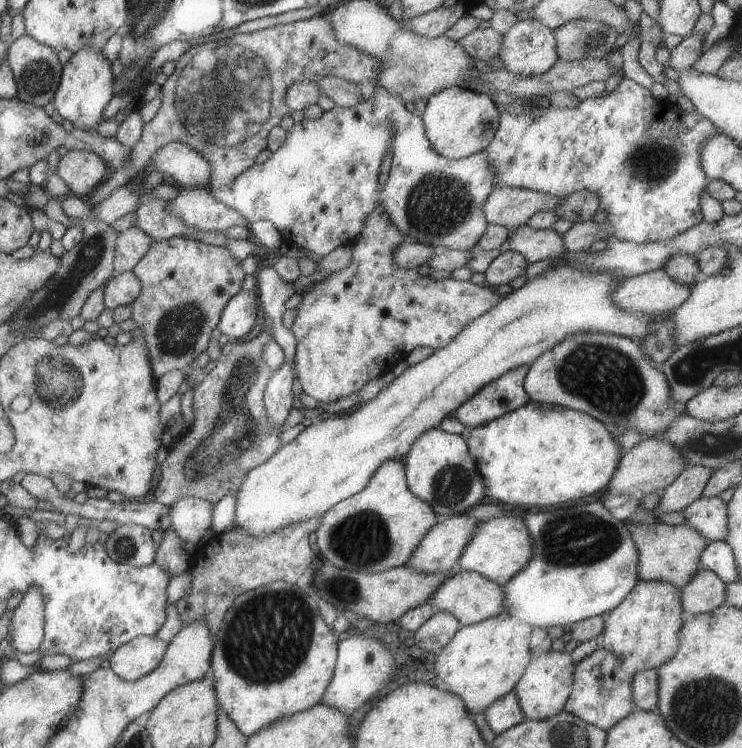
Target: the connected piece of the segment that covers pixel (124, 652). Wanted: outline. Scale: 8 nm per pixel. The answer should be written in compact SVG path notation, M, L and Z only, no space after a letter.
M143 635L120 646L108 660L117 676L124 681L135 682L160 664L166 650L167 644L156 636Z

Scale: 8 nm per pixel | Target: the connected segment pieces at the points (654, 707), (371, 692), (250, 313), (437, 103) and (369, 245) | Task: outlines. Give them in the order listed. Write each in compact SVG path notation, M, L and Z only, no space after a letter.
M649 669L638 671L632 680L632 696L638 706L638 710L654 712L658 711L658 690L660 690L660 680L658 680L658 670Z
M362 634L342 640L338 644L334 676L324 692L321 704L338 708L342 712L348 711L351 714L359 710L360 706L370 702L370 698L374 698L386 686L386 682L396 670L392 652L388 652L388 648L384 646L386 644L380 644L376 638L362 636Z
M256 289L242 290L230 298L222 310L218 329L229 338L246 336L254 326L258 314L258 295Z
M452 86L444 88L428 98L422 114L422 122L428 142L435 152L448 159L462 159L484 151L498 130L501 112L488 94L468 88Z
M376 204L374 212L368 214L364 228L351 245L350 264L338 272L331 272L324 280L312 284L310 292L301 294L302 301L294 310L296 318L290 326L297 342L296 376L302 392L318 403L336 402L358 392L378 375L392 371L415 348L444 348L464 330L466 324L483 316L502 300L503 296L488 286L478 286L474 282L463 282L452 277L432 280L419 274L416 268L400 268L392 256L405 240L405 235L390 222L384 204Z

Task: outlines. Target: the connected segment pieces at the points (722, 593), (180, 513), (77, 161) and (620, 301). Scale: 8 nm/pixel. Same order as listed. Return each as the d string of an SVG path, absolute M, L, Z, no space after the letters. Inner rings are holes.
M701 568L681 588L680 602L684 613L700 615L712 612L726 602L726 584L712 570Z
M196 497L179 498L169 506L171 526L183 540L197 543L212 528L214 504Z
M63 150L56 174L73 195L86 199L110 174L107 163L91 151Z
M663 269L629 277L612 292L614 306L628 312L674 312L690 297L693 286L681 286Z

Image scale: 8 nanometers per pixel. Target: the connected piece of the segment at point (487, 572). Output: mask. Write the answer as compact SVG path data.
M515 513L514 516L508 514L508 516L488 518L476 526L472 540L464 548L464 554L460 556L457 564L463 570L476 572L484 578L504 586L516 572L520 572L520 570L524 570L524 566L528 566L528 562L534 554L530 540L532 538L530 538L530 532L528 532L521 513Z

